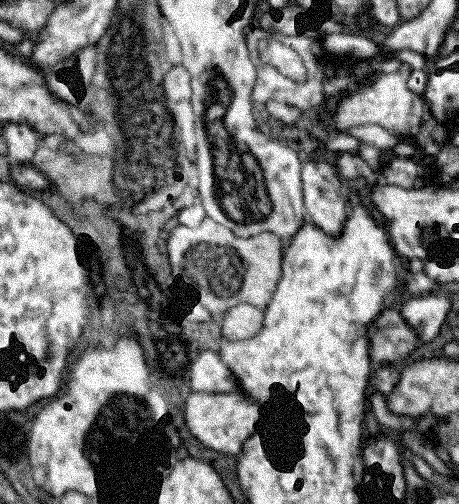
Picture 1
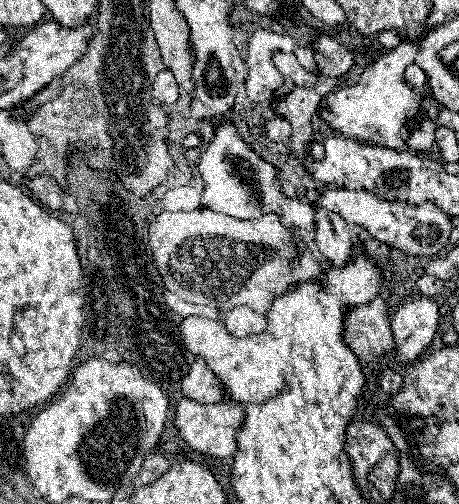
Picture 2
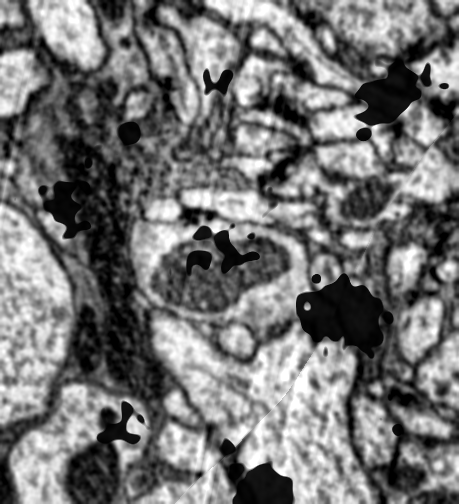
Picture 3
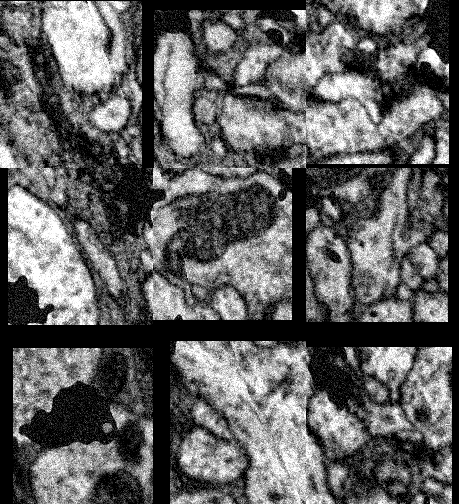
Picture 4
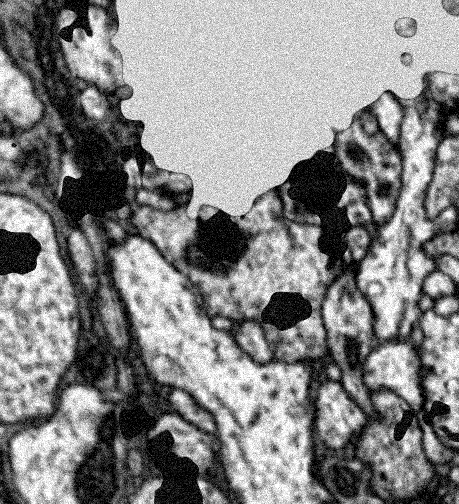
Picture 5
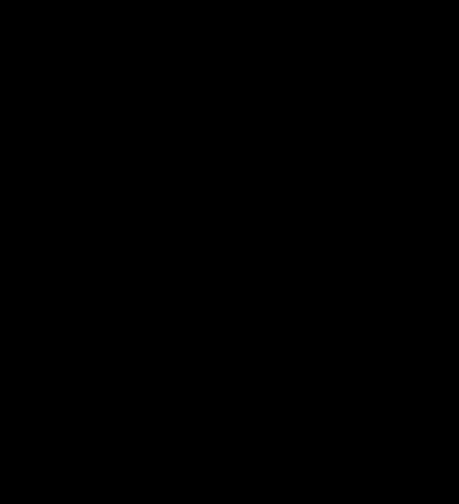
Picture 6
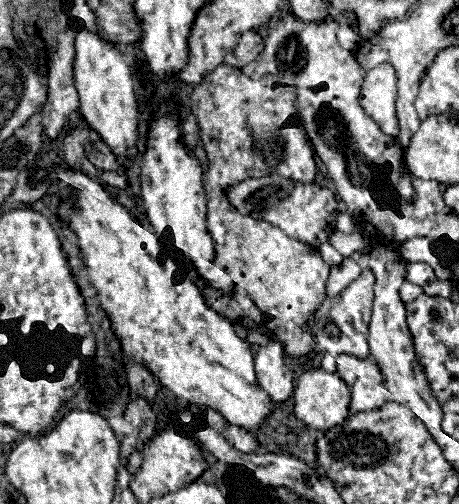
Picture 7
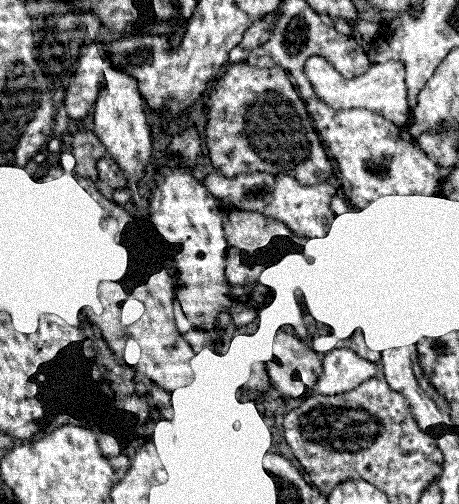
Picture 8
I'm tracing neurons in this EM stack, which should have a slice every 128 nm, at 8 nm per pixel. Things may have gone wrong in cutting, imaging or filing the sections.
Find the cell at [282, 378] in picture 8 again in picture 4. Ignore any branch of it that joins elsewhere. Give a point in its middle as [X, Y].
[341, 434]

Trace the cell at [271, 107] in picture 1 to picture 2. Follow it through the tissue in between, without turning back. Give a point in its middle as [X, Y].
[301, 105]

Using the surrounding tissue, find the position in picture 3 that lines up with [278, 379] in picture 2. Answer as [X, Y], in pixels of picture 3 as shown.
[267, 393]

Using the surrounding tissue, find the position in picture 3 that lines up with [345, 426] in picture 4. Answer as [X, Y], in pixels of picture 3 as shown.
[369, 414]

